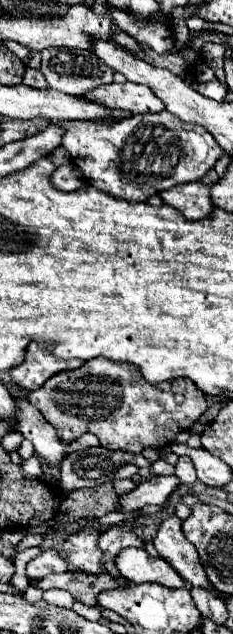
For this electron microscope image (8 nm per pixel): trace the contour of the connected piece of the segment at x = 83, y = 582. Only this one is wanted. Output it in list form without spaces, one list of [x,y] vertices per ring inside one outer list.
[[[68,570],[64,574],[52,574],[50,578],[32,584],[36,584],[42,590],[50,588],[68,590],[76,600],[84,602],[86,606],[92,606],[92,574],[84,574],[80,570]]]

